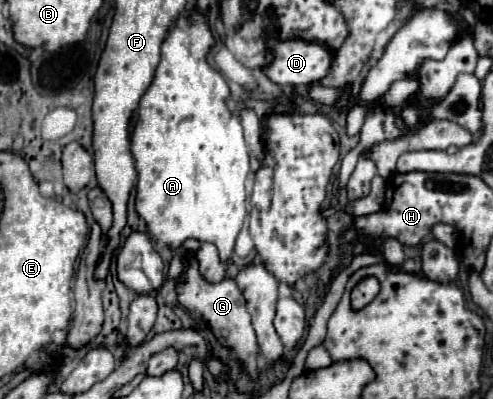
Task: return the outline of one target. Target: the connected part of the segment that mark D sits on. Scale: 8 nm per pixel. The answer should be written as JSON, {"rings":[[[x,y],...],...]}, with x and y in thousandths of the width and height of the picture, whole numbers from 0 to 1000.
{"rings":[[[558,80],[546,90],[546,115],[554,120],[558,150],[538,170],[538,185],[558,211],[635,211],[663,190],[671,135],[659,115],[615,100],[566,105]]]}

